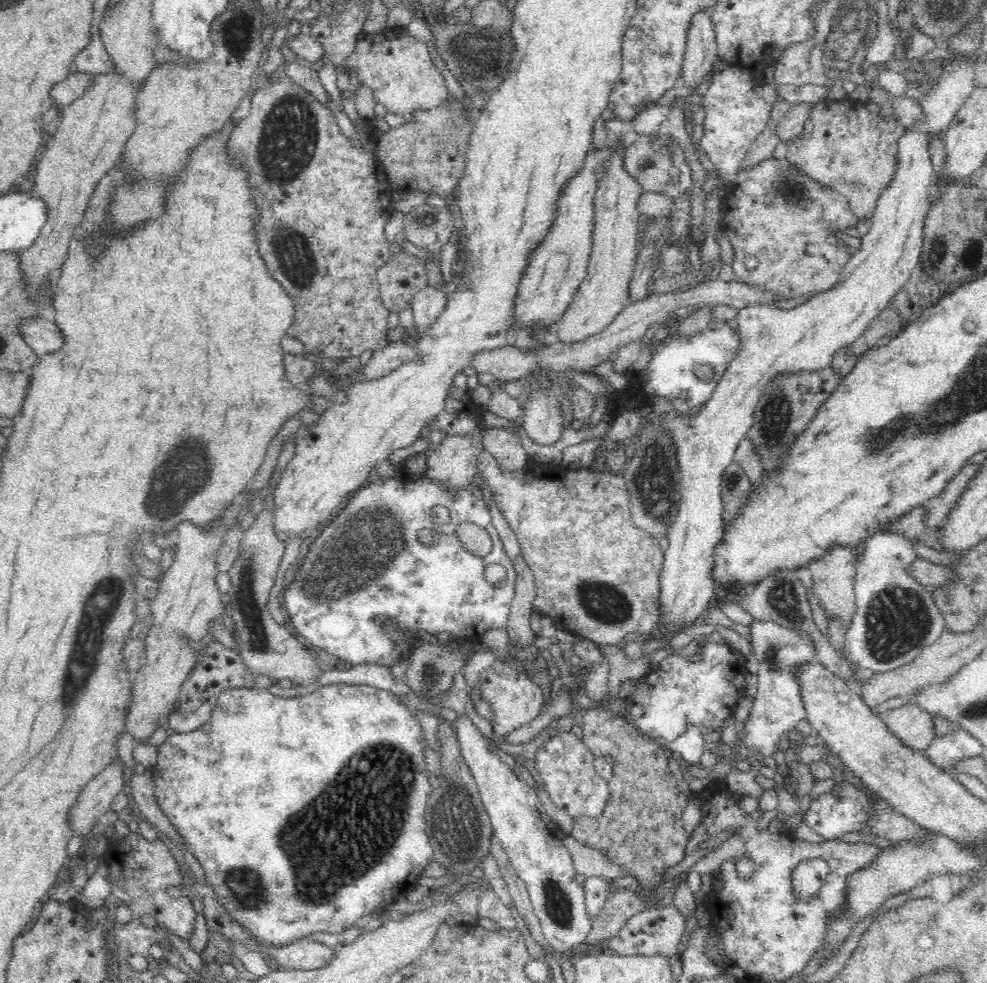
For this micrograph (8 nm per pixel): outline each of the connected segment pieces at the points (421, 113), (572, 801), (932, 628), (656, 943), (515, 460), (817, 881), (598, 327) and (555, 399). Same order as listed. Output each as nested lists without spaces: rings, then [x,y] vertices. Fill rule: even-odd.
[[[452,101],[438,108],[416,110],[410,122],[392,127],[376,138],[374,155],[389,182],[397,184],[402,192],[422,191],[426,195],[449,197],[464,174],[467,146],[476,118],[477,111],[464,112]]]
[[[573,730],[550,737],[535,753],[535,768],[542,778],[545,790],[555,806],[567,811],[572,818],[596,818],[608,804],[608,781],[596,773],[594,757],[584,744],[583,737],[577,736]]]
[[[880,532],[869,537],[865,549],[858,558],[854,581],[856,610],[852,616],[852,624],[845,634],[845,651],[850,663],[855,662],[862,668],[873,670],[874,673],[888,672],[905,664],[910,664],[920,653],[934,644],[945,631],[946,623],[940,609],[934,603],[932,589],[918,583],[910,575],[910,564],[918,559],[914,544],[919,538],[910,540],[898,533]]]
[[[673,903],[668,907],[654,908],[635,914],[626,921],[620,932],[605,943],[605,950],[617,956],[674,956],[686,928],[686,918]]]
[[[493,427],[484,430],[482,445],[504,470],[516,471],[524,468],[529,458],[520,443],[518,434],[509,429]]]
[[[819,855],[810,860],[802,860],[792,872],[792,885],[796,899],[806,900],[814,896],[825,883],[829,873],[829,862]]]
[[[624,148],[616,151],[604,164],[605,173],[597,182],[594,197],[595,222],[593,248],[586,279],[580,284],[570,306],[563,312],[555,329],[560,342],[582,342],[602,332],[630,302],[630,281],[639,253],[639,200],[642,185],[624,168]]]
[[[552,382],[550,388],[540,388],[528,396],[523,406],[523,427],[528,438],[536,444],[550,446],[560,440],[563,429],[562,398],[559,383]]]

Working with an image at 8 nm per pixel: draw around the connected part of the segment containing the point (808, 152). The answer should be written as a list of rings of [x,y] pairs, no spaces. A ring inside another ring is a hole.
[[[848,99],[814,103],[809,121],[812,131],[789,142],[788,162],[809,179],[845,196],[858,221],[873,219],[880,195],[896,174],[898,140],[906,132],[906,127],[900,124],[894,113],[882,117],[879,112],[871,112]]]

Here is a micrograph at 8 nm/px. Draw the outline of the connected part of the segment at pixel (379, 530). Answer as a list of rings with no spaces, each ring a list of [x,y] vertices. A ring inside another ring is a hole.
[[[396,469],[395,475],[385,480],[375,474],[369,484],[351,494],[342,511],[334,515],[334,520],[331,518],[312,541],[306,558],[299,564],[296,578],[281,594],[287,620],[292,622],[298,636],[305,638],[310,646],[324,650],[330,661],[340,658],[353,666],[381,664],[392,667],[399,659],[396,644],[392,641],[392,634],[398,630],[407,640],[407,654],[410,655],[420,644],[420,638],[434,639],[440,632],[453,634],[459,643],[474,643],[489,630],[505,628],[515,595],[517,572],[492,524],[488,503],[487,492],[478,480],[452,493],[446,485],[433,482],[426,471],[414,474]],[[434,506],[448,508],[450,521],[447,524],[438,525],[432,521]],[[462,522],[473,522],[488,531],[493,542],[489,554],[480,557],[462,546],[454,530]],[[424,528],[437,534],[438,544],[428,547],[420,543],[418,534]],[[492,563],[506,567],[508,573],[506,584],[500,588],[485,581],[485,568]]]

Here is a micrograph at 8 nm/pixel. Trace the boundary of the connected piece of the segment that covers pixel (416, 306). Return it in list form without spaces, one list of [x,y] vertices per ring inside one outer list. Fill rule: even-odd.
[[[427,285],[416,291],[410,302],[414,317],[411,332],[424,336],[429,326],[445,311],[447,300],[442,287]]]

